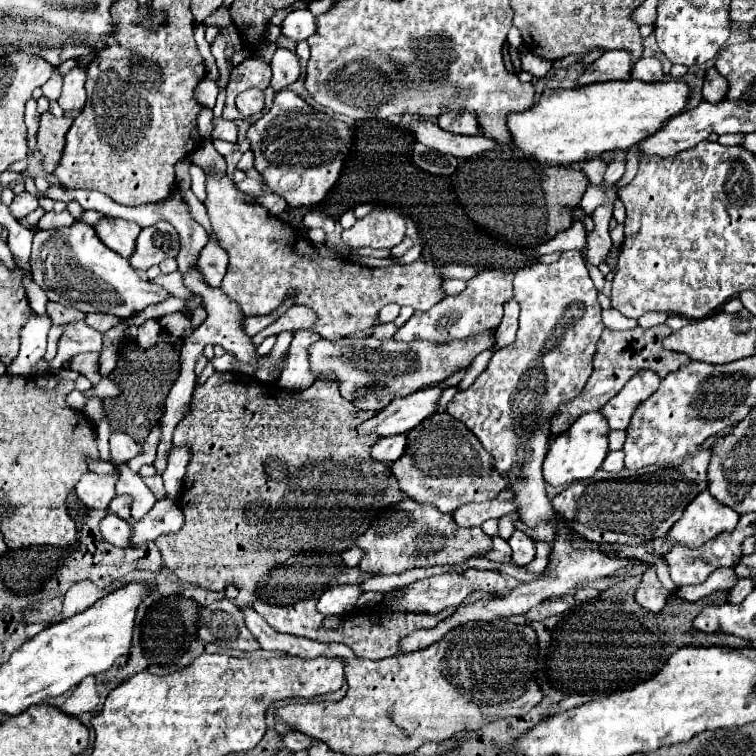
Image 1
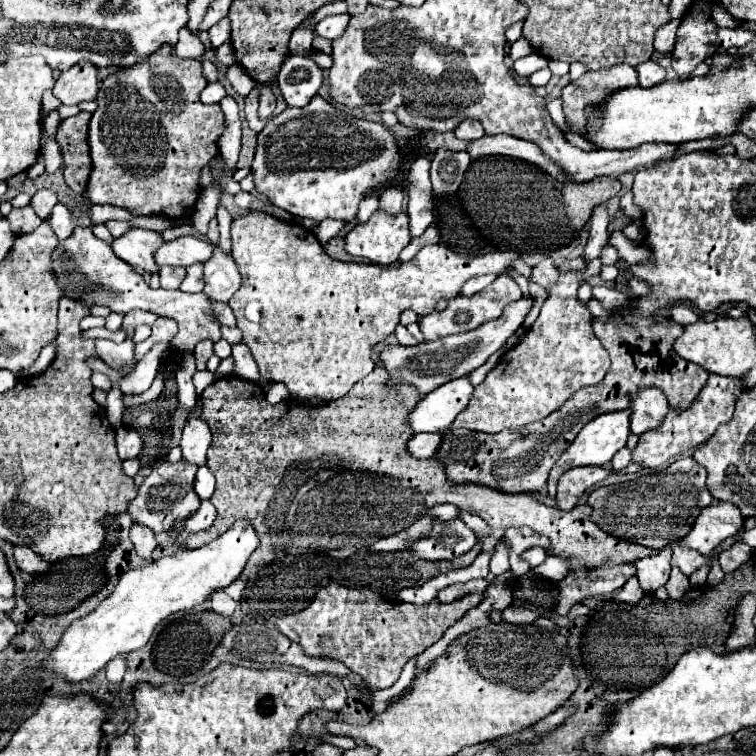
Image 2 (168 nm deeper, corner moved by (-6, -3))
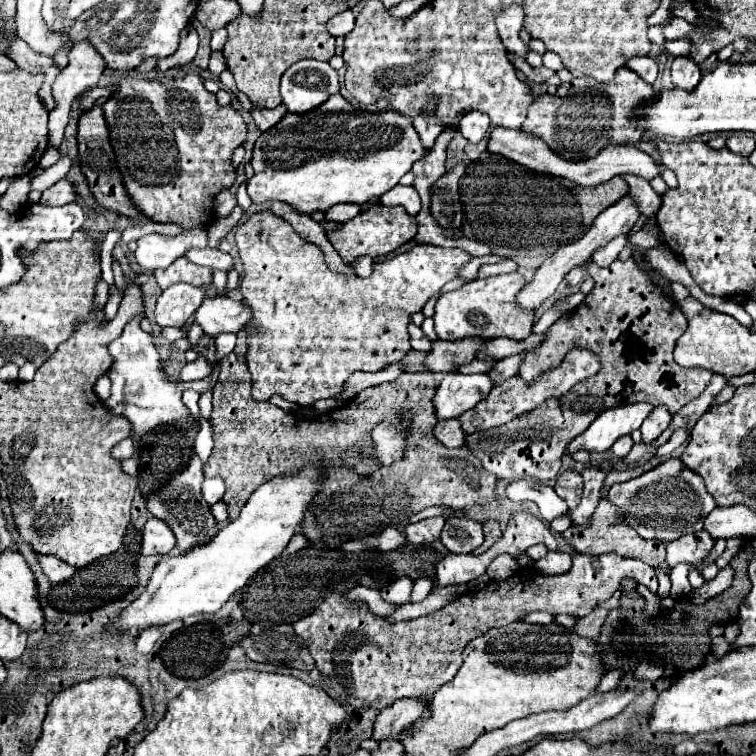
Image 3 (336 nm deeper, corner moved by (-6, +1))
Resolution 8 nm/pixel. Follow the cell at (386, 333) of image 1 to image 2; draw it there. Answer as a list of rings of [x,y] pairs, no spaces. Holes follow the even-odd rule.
[[[402,324],[396,326],[394,336],[398,338],[398,342],[400,342],[402,346],[416,346],[416,344],[418,344],[418,340],[416,340],[416,338],[406,330],[406,326],[402,326]]]

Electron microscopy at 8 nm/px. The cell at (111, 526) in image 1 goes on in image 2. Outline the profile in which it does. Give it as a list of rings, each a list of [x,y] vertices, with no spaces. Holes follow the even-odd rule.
[[[132,524],[130,526],[130,540],[132,540],[138,556],[142,556],[142,558],[150,558],[152,552],[154,552],[154,548],[158,546],[156,540],[154,540],[152,530],[148,530],[142,524]]]

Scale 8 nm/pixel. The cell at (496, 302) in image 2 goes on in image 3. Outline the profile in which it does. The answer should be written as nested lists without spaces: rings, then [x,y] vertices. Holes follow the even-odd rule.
[[[520,272],[504,274],[504,276],[490,276],[490,278],[476,278],[466,282],[462,288],[442,294],[436,302],[436,334],[440,340],[464,340],[464,338],[510,338],[510,340],[524,340],[532,334],[534,314],[536,310],[522,310],[516,302],[516,294],[526,286],[526,280]]]

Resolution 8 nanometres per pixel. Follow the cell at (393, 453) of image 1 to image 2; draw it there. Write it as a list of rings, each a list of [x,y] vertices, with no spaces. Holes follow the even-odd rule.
[[[436,432],[436,434],[414,434],[406,448],[410,450],[410,454],[414,454],[414,458],[430,458],[430,456],[434,456],[434,452],[438,448],[440,438],[442,438],[442,432]]]

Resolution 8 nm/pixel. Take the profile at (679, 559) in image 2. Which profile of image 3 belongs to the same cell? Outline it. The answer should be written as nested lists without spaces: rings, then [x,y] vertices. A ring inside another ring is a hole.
[[[702,530],[698,534],[688,534],[674,542],[668,542],[666,562],[670,568],[674,568],[680,562],[696,564],[696,562],[704,560],[712,548],[714,548],[714,538],[710,538],[710,534],[706,530]]]

